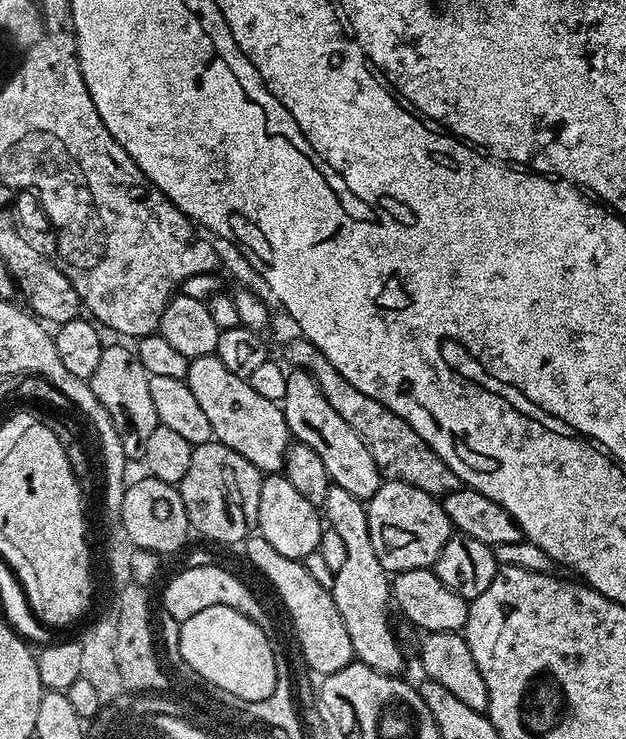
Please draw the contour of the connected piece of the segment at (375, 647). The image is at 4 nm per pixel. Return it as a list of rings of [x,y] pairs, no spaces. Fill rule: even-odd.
[[[333,484],[326,494],[326,502],[322,505],[322,516],[327,527],[336,531],[346,545],[346,563],[336,571],[330,591],[334,606],[338,606],[338,614],[342,614],[342,622],[346,622],[352,655],[359,663],[382,674],[400,676],[404,668],[404,652],[392,633],[391,622],[388,621],[390,573],[382,566],[382,562],[378,562],[378,554],[374,554],[365,501],[354,498],[354,494],[349,494],[342,490],[342,486]]]

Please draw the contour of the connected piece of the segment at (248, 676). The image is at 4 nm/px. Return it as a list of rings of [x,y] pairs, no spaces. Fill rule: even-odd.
[[[210,606],[210,610],[198,610],[194,614],[194,618],[186,618],[179,625],[178,631],[180,634],[180,653],[182,654],[182,658],[190,666],[190,670],[197,672],[206,682],[210,682],[214,686],[218,686],[222,690],[229,692],[233,700],[253,704],[259,700],[270,698],[270,694],[274,694],[274,690],[276,689],[276,662],[278,659],[278,653],[272,649],[272,644],[268,641],[267,634],[264,633],[260,627],[261,625],[257,623],[257,621],[250,619],[246,614],[242,614],[238,610],[230,610],[230,606]]]

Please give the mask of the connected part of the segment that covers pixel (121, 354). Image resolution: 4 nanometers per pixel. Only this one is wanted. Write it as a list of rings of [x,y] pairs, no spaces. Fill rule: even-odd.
[[[109,343],[102,350],[98,370],[94,370],[90,381],[98,402],[102,402],[106,410],[110,410],[110,418],[114,418],[114,426],[122,438],[122,450],[132,462],[143,461],[146,442],[158,423],[154,402],[150,399],[148,378],[148,371],[144,369],[142,362],[138,362],[131,347],[123,348],[120,344]]]

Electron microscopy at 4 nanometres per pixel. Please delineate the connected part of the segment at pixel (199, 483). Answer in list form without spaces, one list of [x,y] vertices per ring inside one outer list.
[[[213,438],[207,444],[195,445],[186,478],[182,478],[178,485],[189,525],[195,531],[197,528],[208,540],[243,545],[256,528],[261,479],[259,468],[242,458],[238,450],[230,450],[230,446],[221,444],[219,440]]]

